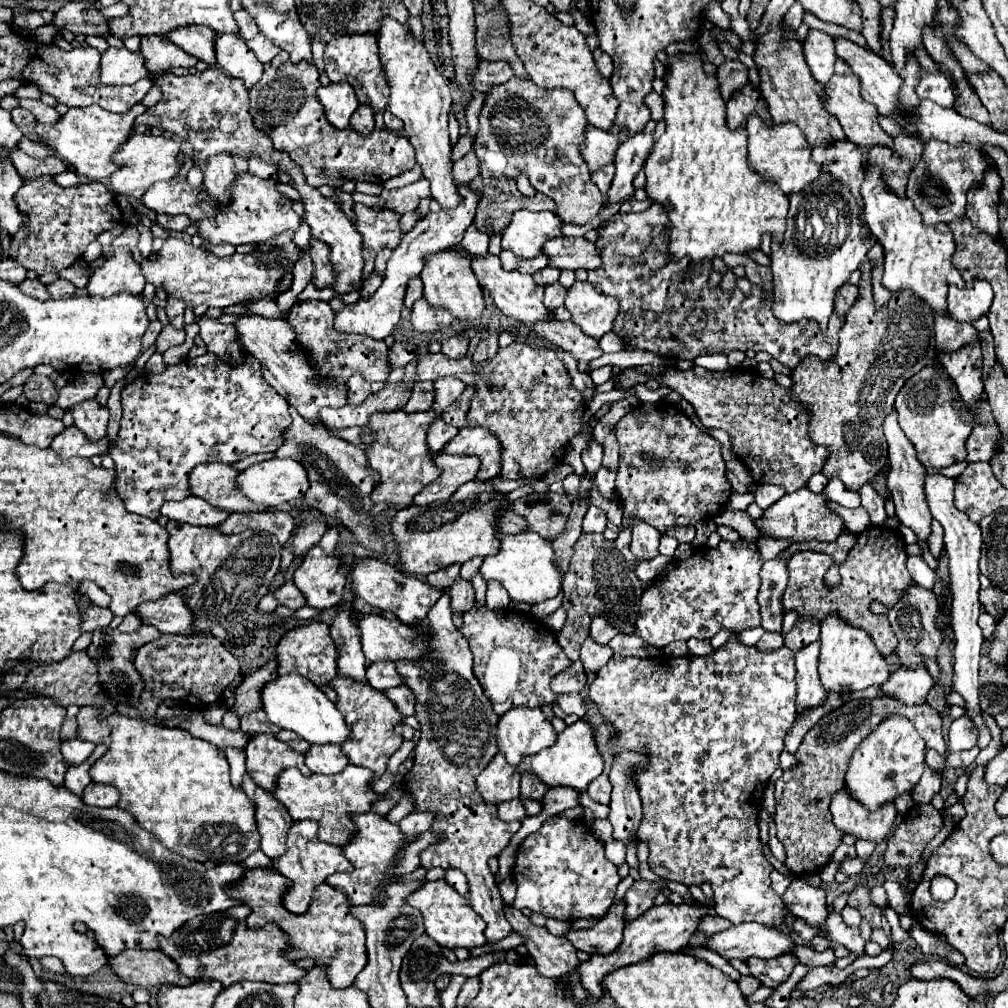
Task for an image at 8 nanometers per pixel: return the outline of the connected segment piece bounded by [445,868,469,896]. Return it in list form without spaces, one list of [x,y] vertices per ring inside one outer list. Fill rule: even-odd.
[[[451,868],[451,870],[447,870],[447,874],[445,874],[445,880],[447,880],[451,886],[455,886],[455,888],[459,890],[459,894],[467,896],[469,888],[467,888],[467,878],[463,876],[463,872],[459,872],[457,868]]]

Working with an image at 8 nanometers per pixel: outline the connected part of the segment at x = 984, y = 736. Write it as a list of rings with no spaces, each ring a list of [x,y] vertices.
[[[927,474],[925,476],[925,494],[927,504],[935,520],[941,522],[945,528],[945,550],[949,554],[949,566],[951,566],[951,618],[953,618],[953,630],[955,630],[955,666],[953,666],[953,690],[959,692],[965,700],[965,716],[975,724],[979,736],[977,736],[977,748],[985,748],[991,740],[989,728],[983,718],[983,710],[979,708],[979,650],[983,644],[981,628],[977,626],[977,618],[981,614],[979,604],[979,558],[981,558],[981,528],[973,524],[967,514],[959,512],[953,504],[953,488],[955,480],[947,478],[943,474]]]

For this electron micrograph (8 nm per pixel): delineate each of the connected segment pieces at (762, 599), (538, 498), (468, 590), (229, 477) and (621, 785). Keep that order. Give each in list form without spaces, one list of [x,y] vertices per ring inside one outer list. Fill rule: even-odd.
[[[767,560],[761,568],[761,588],[759,588],[759,606],[761,606],[761,626],[769,632],[781,632],[783,606],[781,594],[787,586],[787,562],[785,560]]]
[[[555,492],[529,494],[515,500],[511,510],[525,518],[529,532],[537,532],[545,540],[553,540],[565,530],[571,500],[569,496],[557,496]]]
[[[463,578],[455,580],[455,584],[449,588],[449,596],[451,596],[451,612],[467,612],[475,606],[473,586]]]
[[[211,462],[211,464],[199,464],[195,472],[191,472],[189,488],[191,494],[203,498],[211,506],[225,510],[225,512],[259,512],[265,510],[263,506],[251,504],[247,498],[243,498],[235,484],[237,470],[233,470],[227,464]]]
[[[623,752],[615,758],[609,774],[613,786],[609,822],[613,824],[613,838],[625,846],[637,844],[637,828],[641,824],[641,798],[629,774],[643,768],[643,764],[647,764],[647,758],[641,752]]]

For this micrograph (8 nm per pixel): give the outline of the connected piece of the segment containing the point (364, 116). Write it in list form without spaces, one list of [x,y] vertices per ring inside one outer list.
[[[359,106],[351,116],[351,128],[363,136],[369,136],[373,132],[373,110],[369,106]]]

